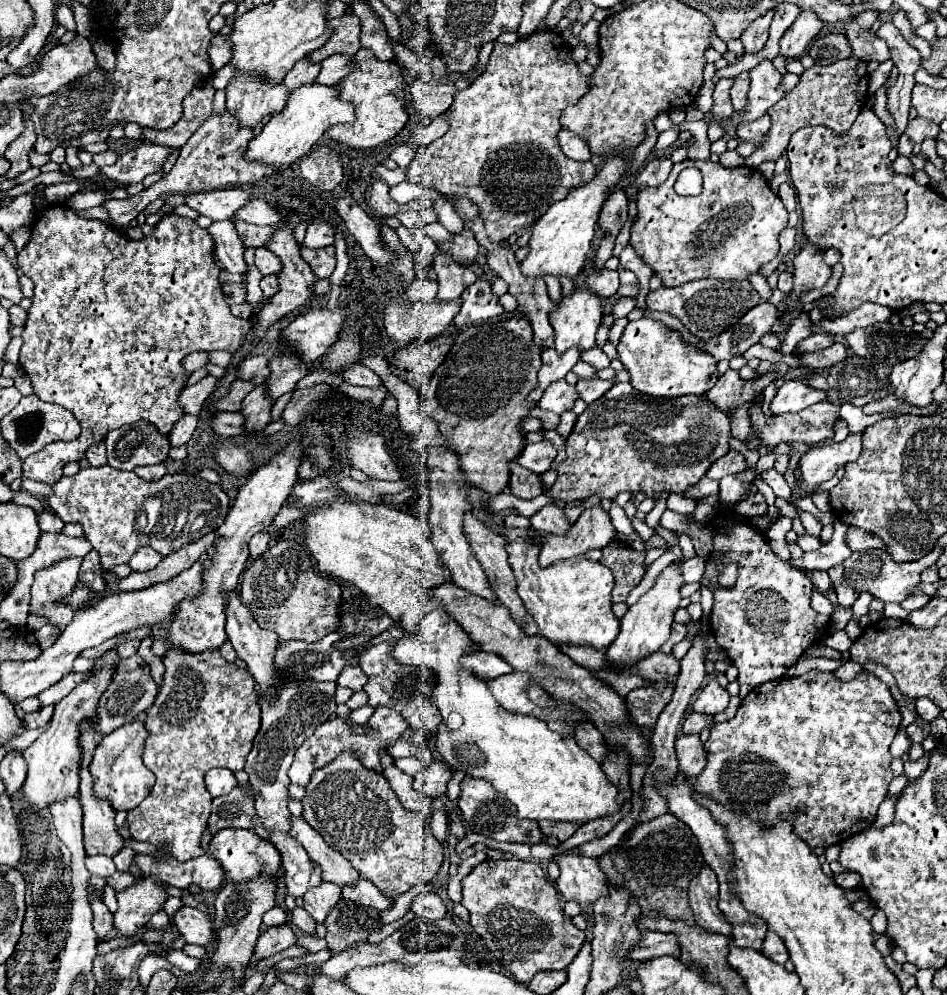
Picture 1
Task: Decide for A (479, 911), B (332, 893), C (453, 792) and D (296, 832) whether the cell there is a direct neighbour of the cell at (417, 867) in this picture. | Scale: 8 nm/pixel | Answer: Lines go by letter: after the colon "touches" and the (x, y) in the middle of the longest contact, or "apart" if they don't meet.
A: apart
B: apart
C: apart
D: touches (329, 845)

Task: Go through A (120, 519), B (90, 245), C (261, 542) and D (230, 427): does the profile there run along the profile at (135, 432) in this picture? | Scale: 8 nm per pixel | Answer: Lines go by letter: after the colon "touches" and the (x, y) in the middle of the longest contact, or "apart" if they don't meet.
A: touches (119, 468)
B: touches (134, 422)
C: apart
D: apart

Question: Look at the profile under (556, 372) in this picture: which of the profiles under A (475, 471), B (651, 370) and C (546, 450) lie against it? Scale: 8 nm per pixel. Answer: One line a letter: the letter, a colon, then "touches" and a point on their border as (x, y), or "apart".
A: touches (536, 378)
B: apart
C: apart

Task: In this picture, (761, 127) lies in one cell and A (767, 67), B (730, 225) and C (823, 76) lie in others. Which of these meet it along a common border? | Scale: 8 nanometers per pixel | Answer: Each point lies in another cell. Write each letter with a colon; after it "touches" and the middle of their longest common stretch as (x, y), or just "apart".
A: touches (751, 121)
B: apart
C: touches (767, 130)

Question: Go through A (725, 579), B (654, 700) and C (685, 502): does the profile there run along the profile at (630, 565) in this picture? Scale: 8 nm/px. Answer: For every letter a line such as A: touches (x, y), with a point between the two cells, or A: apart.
A: apart
B: apart
C: apart

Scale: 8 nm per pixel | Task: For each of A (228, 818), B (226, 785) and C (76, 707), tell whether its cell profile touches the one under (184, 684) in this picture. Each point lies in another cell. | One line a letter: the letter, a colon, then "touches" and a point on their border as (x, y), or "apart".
A: touches (209, 814)
B: touches (211, 769)
C: apart

